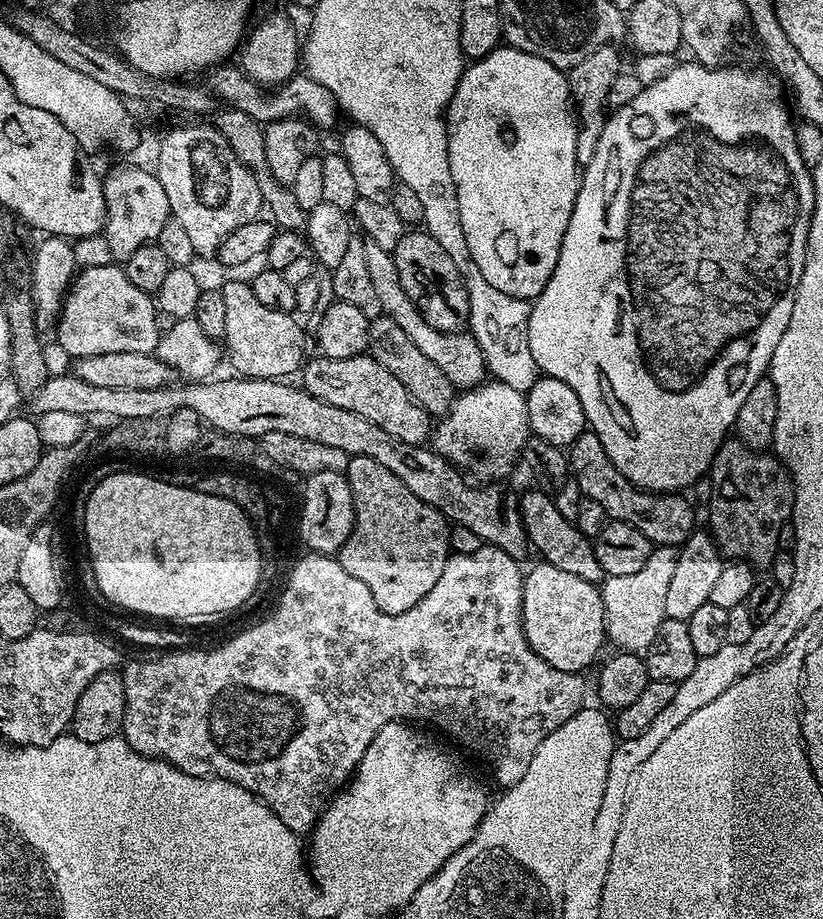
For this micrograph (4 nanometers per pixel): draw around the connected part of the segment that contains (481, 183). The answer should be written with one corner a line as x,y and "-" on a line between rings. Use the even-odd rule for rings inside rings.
498,46
490,54
480,60
473,60
460,75
458,86
454,90
452,100
448,103
446,113
448,122
448,153
450,154
450,174
454,174
454,190
458,190
458,214
462,218
462,234
466,234
466,246
470,246
470,258
474,258
478,270
482,270
482,278
502,290
502,294
510,294
519,300
531,301
540,295
540,291
550,282
554,274
554,266
558,266
558,254
562,250
562,238
566,234
566,226
572,217
576,191
580,188
580,176
576,163
576,126
574,105
568,91
568,77
559,68
555,68
546,58
538,58
534,54
526,54
517,48

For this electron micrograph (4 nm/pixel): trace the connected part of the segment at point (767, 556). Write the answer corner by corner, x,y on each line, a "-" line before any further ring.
728,438
721,444
712,460
712,501
708,504
708,524
710,535
716,541
721,557
728,560
742,560
753,566
771,565
778,551
778,534
782,526
792,518
792,477
787,468
775,455
756,452
741,444
739,439

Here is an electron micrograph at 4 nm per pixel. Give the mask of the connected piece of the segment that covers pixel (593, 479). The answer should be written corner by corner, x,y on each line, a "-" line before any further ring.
585,430
567,449
566,455
571,479
575,480
577,486
580,488
581,497
585,500
598,502
598,506
602,506
602,510
606,510
609,520
626,522
630,526
642,530
642,534
646,534
646,538
650,538
653,545
656,546
682,546
691,538
694,529
697,527
696,516
692,513
691,506
680,497
683,495
676,492
649,492
646,488
637,488
636,485
631,484
616,469
614,462
606,454
606,450
602,446
598,434
594,434
591,430

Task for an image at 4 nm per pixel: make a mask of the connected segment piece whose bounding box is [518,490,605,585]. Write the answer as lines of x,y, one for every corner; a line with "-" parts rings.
547,491
528,492
518,500
520,517
526,526
528,543
533,549
540,551
539,559
550,566
558,566
558,570
566,570
570,574
578,574
586,582
599,585
605,579
602,566
598,566
595,543
577,530
573,521
567,520
558,510
555,499

